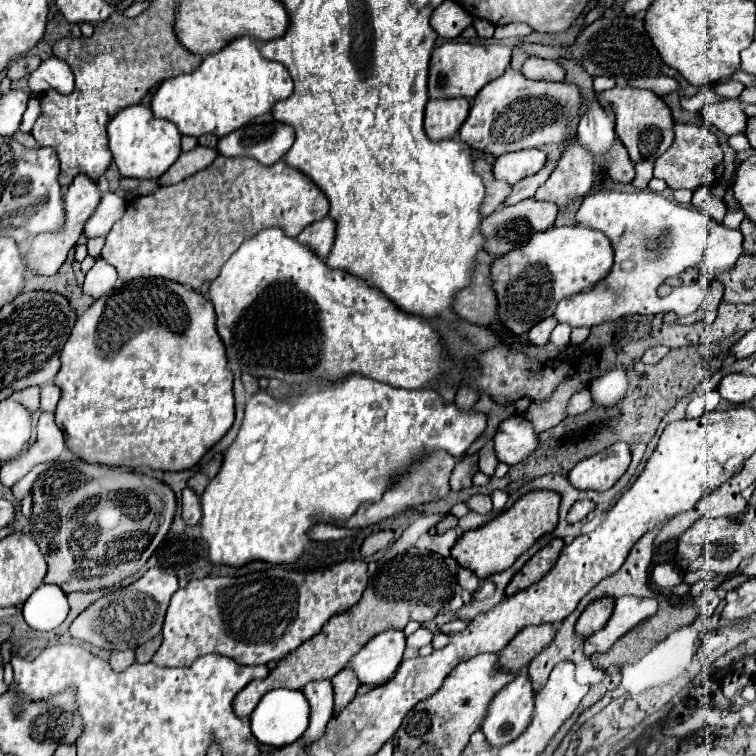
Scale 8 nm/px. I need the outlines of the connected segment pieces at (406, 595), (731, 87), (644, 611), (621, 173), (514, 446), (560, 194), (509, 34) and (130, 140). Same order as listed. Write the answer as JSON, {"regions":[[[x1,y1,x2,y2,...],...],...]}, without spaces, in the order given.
{"regions":[[[411,548,403,556,389,560,373,576,359,604,331,618,315,638,307,640,293,654,279,660,279,666,271,670,267,678,253,680,251,684,247,684,247,688,243,688,235,696,235,714,239,714,241,718,249,716,269,690,275,690,275,688,301,690,305,684,313,680,333,678,349,662,349,658,355,652,359,652,379,632,385,632,389,628,403,630,409,620,415,620,419,624,431,622,453,598,457,590,459,568,461,566,453,556,443,558,435,552,423,552,417,548]],[[727,80,727,82,721,82,717,84,713,90,719,94,719,96,725,96,725,98,739,98,739,94,743,92,743,84,741,82,735,82,735,80]],[[637,596,617,598,613,616,605,624,605,628,585,640,585,646,583,646,585,656,607,652,621,636,625,636,643,620,655,616,657,610,659,610,659,604,655,598,637,598]],[[615,142,613,150,611,150,611,168,609,168,609,176,615,182,623,182,629,184,635,178,635,164,629,160,629,154,625,150,625,146,621,142]],[[523,414,503,420,493,438,497,458,509,466,525,460,537,448,537,440,539,434]],[[577,138,565,148,559,166,551,178,537,190,535,198,553,200,559,210,571,206,575,200,581,200,589,194,593,176,591,176,591,156,583,152,577,144]],[[507,24,507,26,497,26,495,28,495,38,525,38,533,30,527,24]],[[129,106,115,116,115,120,107,126,109,132,109,148,113,152,113,160,125,178,159,178,163,176,169,166,175,164,175,160,181,154,181,134,169,120,159,120,153,116,153,112,143,106]]]}

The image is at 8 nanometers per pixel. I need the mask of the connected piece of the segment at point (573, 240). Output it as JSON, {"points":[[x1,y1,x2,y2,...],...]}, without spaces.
{"points":[[553,226,547,232,539,232,529,244,507,252,491,266,491,280,499,300,499,318,517,336,527,334,537,322,549,318,561,300,593,288,611,268,613,248,603,232,587,226]]}

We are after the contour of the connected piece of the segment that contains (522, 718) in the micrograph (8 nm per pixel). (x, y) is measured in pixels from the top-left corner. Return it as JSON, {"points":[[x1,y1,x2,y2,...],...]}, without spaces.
{"points":[[521,670,491,702,485,722,481,726,487,742,499,748,525,732,533,716,533,688,527,670]]}

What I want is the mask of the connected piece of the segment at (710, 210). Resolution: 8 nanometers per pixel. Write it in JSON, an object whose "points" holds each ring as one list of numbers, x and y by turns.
{"points":[[701,186,701,188,697,188,693,192,690,207,695,208,695,210,701,210,705,216,713,218,715,222,721,222,727,212,723,200,715,198,707,186]]}

